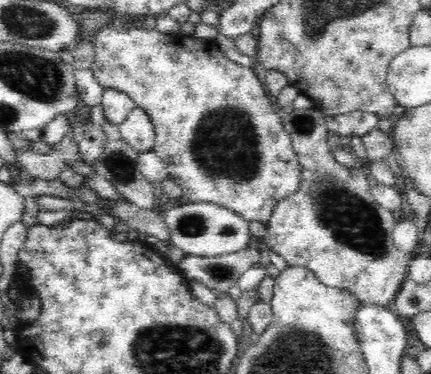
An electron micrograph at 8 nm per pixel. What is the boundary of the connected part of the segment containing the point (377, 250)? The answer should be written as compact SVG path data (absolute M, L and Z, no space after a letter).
M313 107L302 110L295 108L290 114L285 114L282 120L285 131L291 138L291 145L297 152L297 160L301 166L301 185L293 195L277 202L273 215L265 224L265 240L261 242L281 255L289 266L310 269L325 286L346 290L359 302L390 307L406 281L403 277L412 258L399 250L393 242L396 224L393 212L376 203L370 192L372 178L363 168L347 168L334 159L333 152L327 147L327 135L330 131L319 110Z

